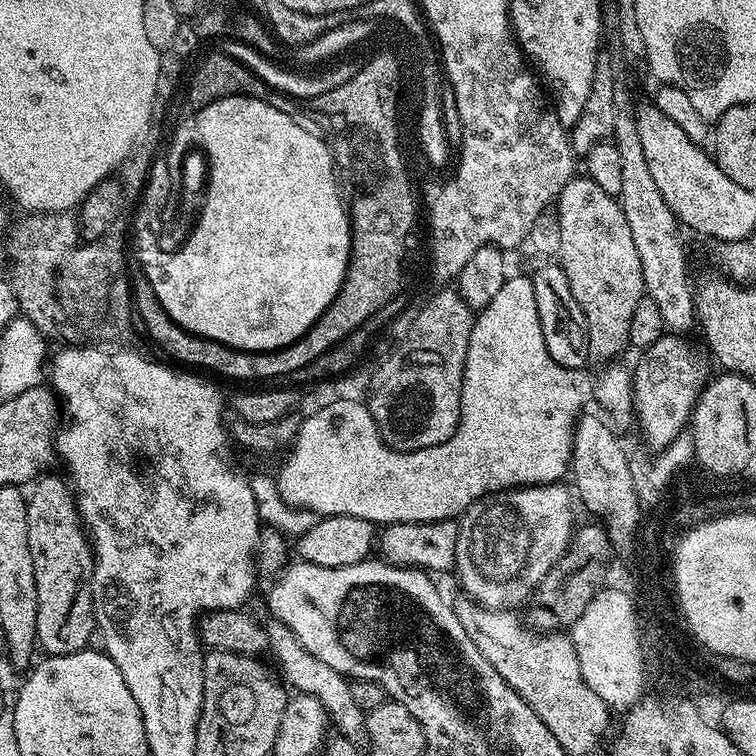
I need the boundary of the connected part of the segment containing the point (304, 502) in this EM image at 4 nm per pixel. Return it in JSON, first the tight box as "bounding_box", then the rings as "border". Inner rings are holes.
{"bounding_box":[275,274,586,526],"border":[[[516,274],[509,275],[506,283],[502,286],[502,290],[498,290],[496,297],[491,300],[490,306],[479,309],[478,315],[473,319],[472,330],[470,332],[470,346],[468,347],[468,353],[466,354],[466,366],[464,367],[464,385],[462,386],[462,398],[460,399],[460,421],[458,426],[454,430],[454,434],[446,441],[442,442],[438,446],[430,446],[429,448],[423,448],[422,450],[414,450],[413,452],[399,452],[394,450],[390,445],[385,444],[384,439],[378,434],[378,426],[374,422],[374,418],[370,414],[367,403],[361,402],[360,404],[356,400],[336,400],[333,404],[328,404],[325,408],[317,410],[313,416],[304,416],[296,439],[292,441],[290,445],[290,451],[288,457],[284,460],[284,465],[280,468],[280,477],[275,477],[275,483],[277,490],[281,492],[281,498],[283,498],[287,505],[292,505],[293,508],[311,509],[317,517],[321,516],[353,516],[354,518],[366,518],[371,524],[377,526],[387,526],[390,524],[429,524],[431,520],[451,520],[459,517],[462,513],[468,509],[476,501],[481,500],[484,496],[491,496],[493,492],[504,492],[507,488],[532,488],[536,484],[555,484],[563,481],[565,477],[569,475],[570,465],[572,463],[572,431],[576,428],[576,422],[582,415],[582,409],[580,407],[584,404],[584,396],[586,400],[586,392],[580,389],[580,375],[581,373],[574,368],[563,368],[558,366],[558,362],[554,362],[554,358],[550,358],[550,350],[546,350],[546,338],[542,338],[542,322],[538,322],[538,302],[534,302],[534,286],[532,285],[531,275],[525,274],[525,276],[516,276]]]}

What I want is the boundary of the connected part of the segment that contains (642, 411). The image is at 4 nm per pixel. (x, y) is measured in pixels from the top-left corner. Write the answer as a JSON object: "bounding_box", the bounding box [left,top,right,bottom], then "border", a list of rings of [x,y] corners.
{"bounding_box":[632,334,710,450],"border":[[[664,334],[660,340],[643,349],[640,361],[632,372],[632,402],[635,423],[640,423],[644,440],[654,450],[668,448],[674,438],[689,427],[692,409],[710,379],[710,371],[700,356],[692,353],[685,337]]]}

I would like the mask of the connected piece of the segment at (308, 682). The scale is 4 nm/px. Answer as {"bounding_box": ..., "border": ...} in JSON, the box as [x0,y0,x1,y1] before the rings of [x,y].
{"bounding_box":[265,618,368,748],"border":[[[272,618],[265,623],[269,641],[269,649],[278,658],[278,667],[281,679],[297,693],[305,696],[312,696],[322,702],[325,711],[328,712],[331,725],[337,735],[342,736],[348,743],[362,748],[367,745],[368,735],[366,734],[366,714],[360,706],[355,705],[354,698],[350,693],[350,682],[345,676],[338,674],[336,670],[321,662],[314,655],[310,654],[300,642],[297,636],[289,627],[280,620]]]}

